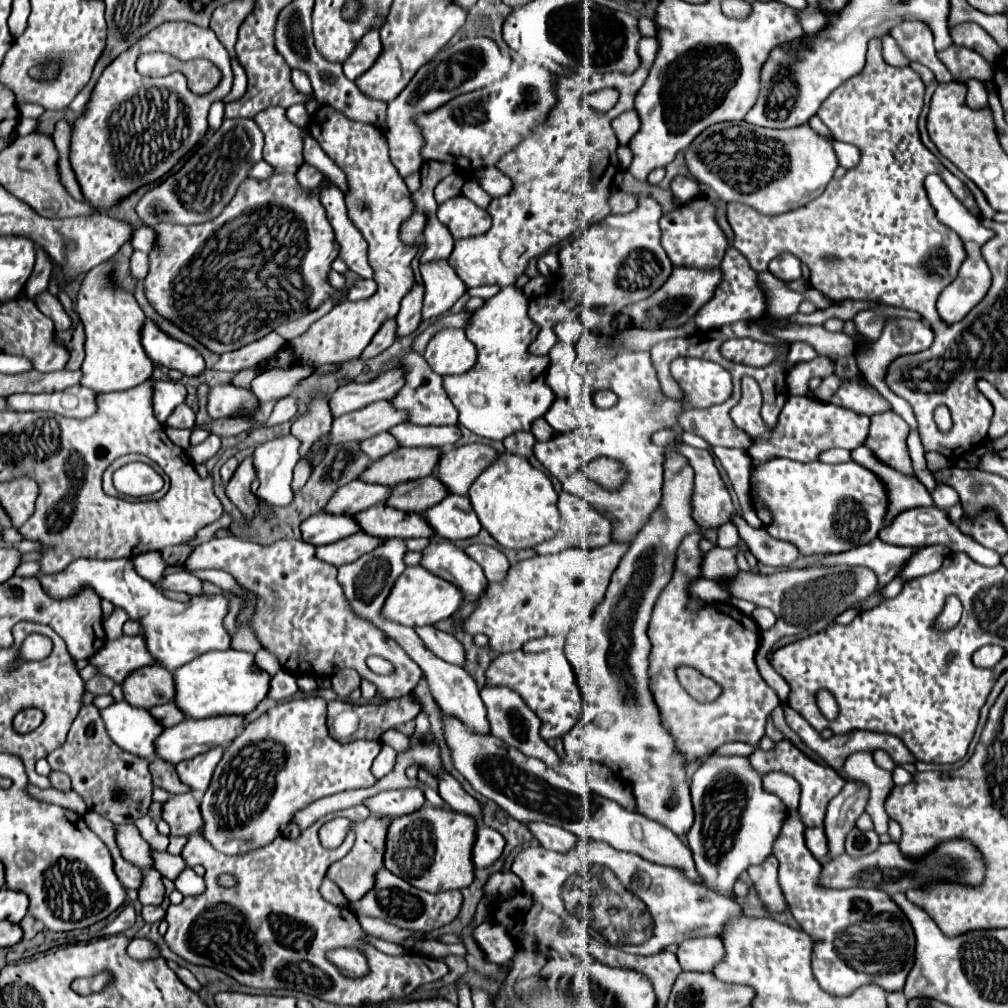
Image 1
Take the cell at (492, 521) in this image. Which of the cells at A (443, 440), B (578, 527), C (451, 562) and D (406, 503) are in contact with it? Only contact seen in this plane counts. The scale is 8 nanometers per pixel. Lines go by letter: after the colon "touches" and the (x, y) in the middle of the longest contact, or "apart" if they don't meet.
A: apart
B: touches (558, 529)
C: apart
D: apart

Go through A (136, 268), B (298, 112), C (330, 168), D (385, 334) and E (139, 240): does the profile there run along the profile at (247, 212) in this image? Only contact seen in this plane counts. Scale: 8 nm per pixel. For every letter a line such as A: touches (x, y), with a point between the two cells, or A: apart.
A: touches (148, 266)
B: touches (291, 121)
C: touches (302, 144)
D: apart
E: touches (156, 239)

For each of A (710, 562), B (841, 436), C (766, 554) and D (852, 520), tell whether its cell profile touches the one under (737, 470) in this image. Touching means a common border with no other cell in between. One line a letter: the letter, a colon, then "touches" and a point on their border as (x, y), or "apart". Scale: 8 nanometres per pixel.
A: apart
B: touches (750, 459)
C: touches (749, 523)
D: touches (750, 488)

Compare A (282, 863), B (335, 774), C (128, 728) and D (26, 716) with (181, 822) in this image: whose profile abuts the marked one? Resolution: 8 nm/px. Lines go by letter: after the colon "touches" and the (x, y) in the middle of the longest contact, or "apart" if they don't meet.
A: touches (194, 831)
B: touches (201, 814)
C: apart
D: apart

